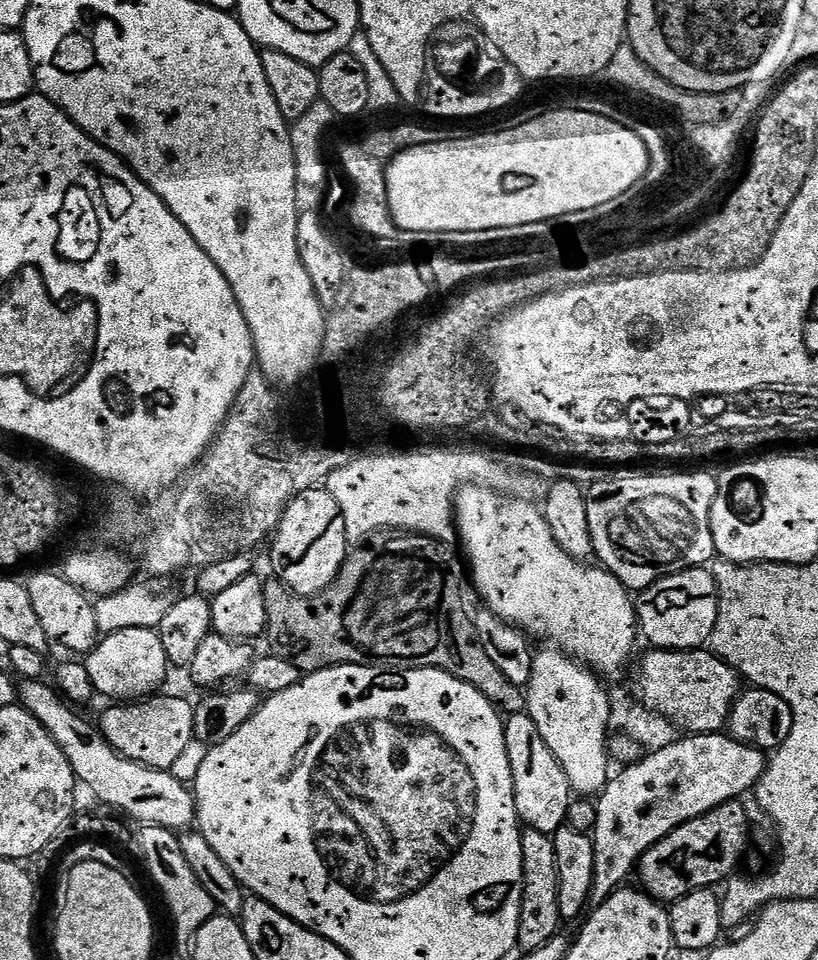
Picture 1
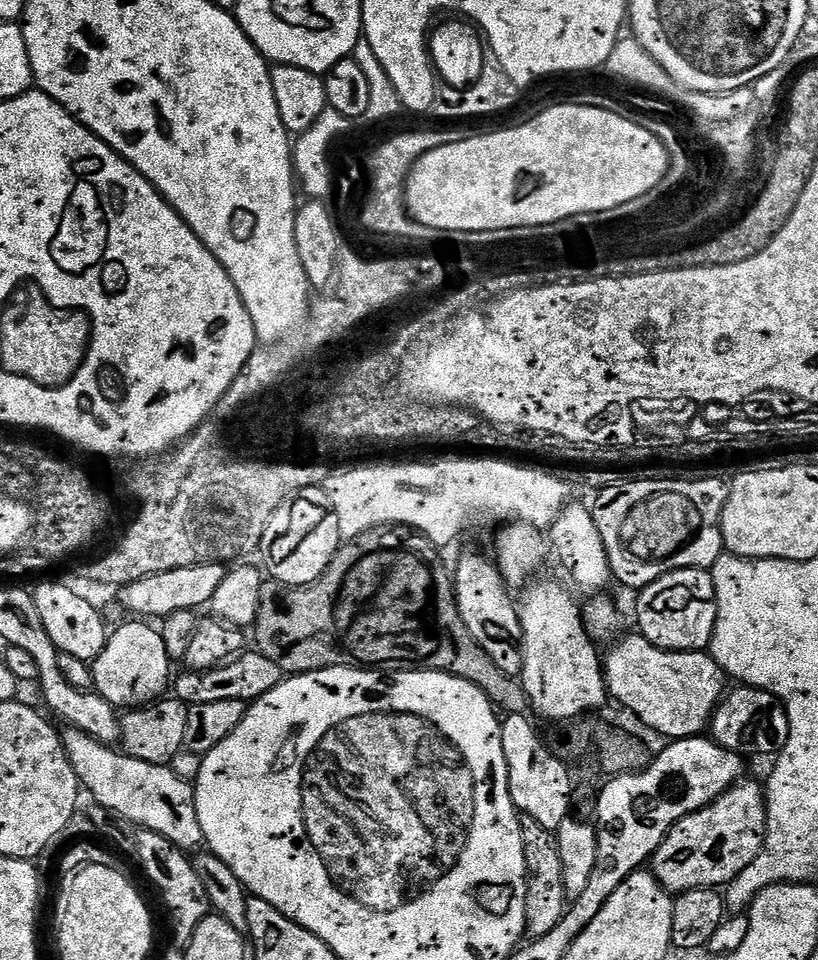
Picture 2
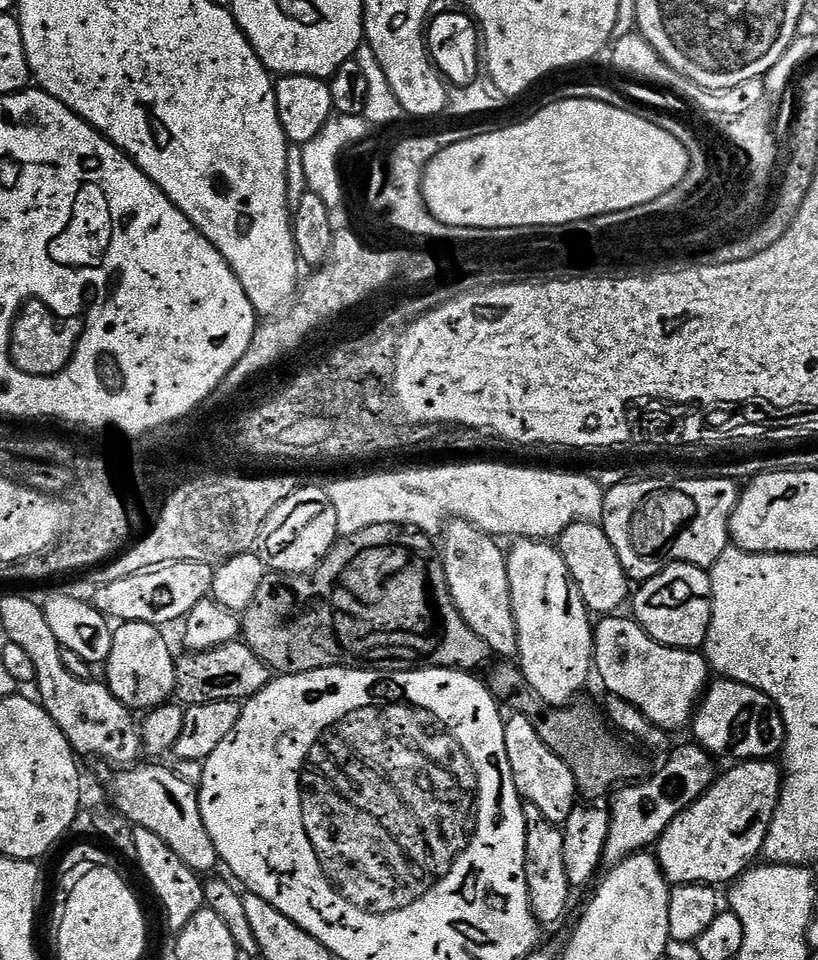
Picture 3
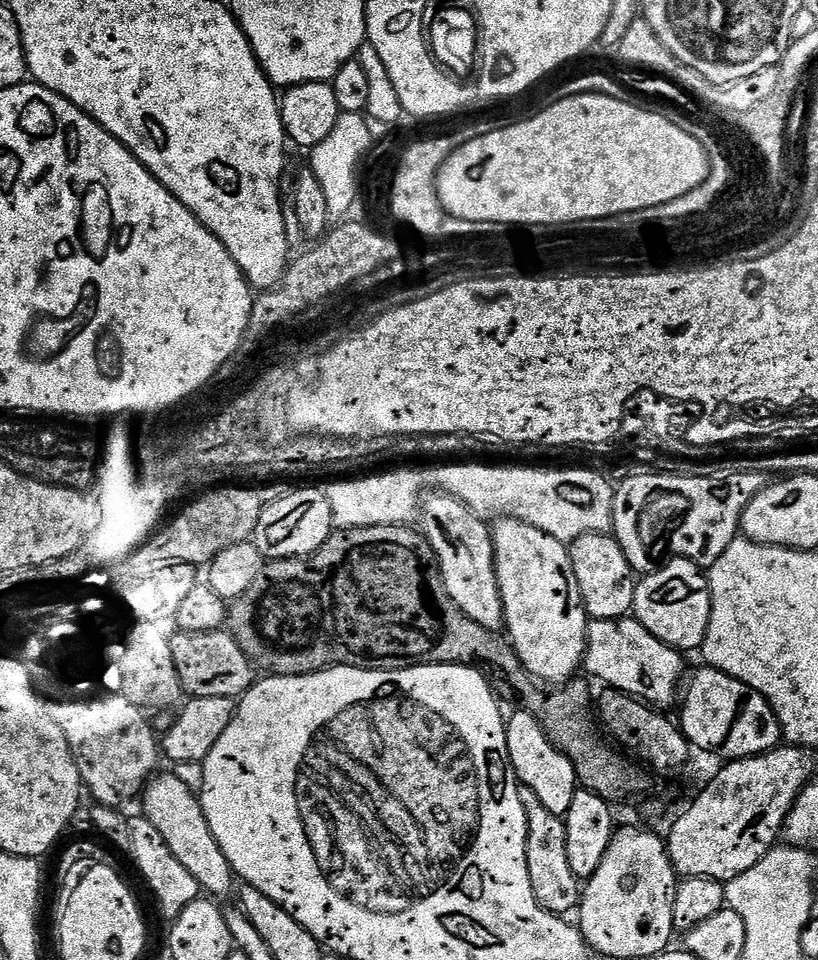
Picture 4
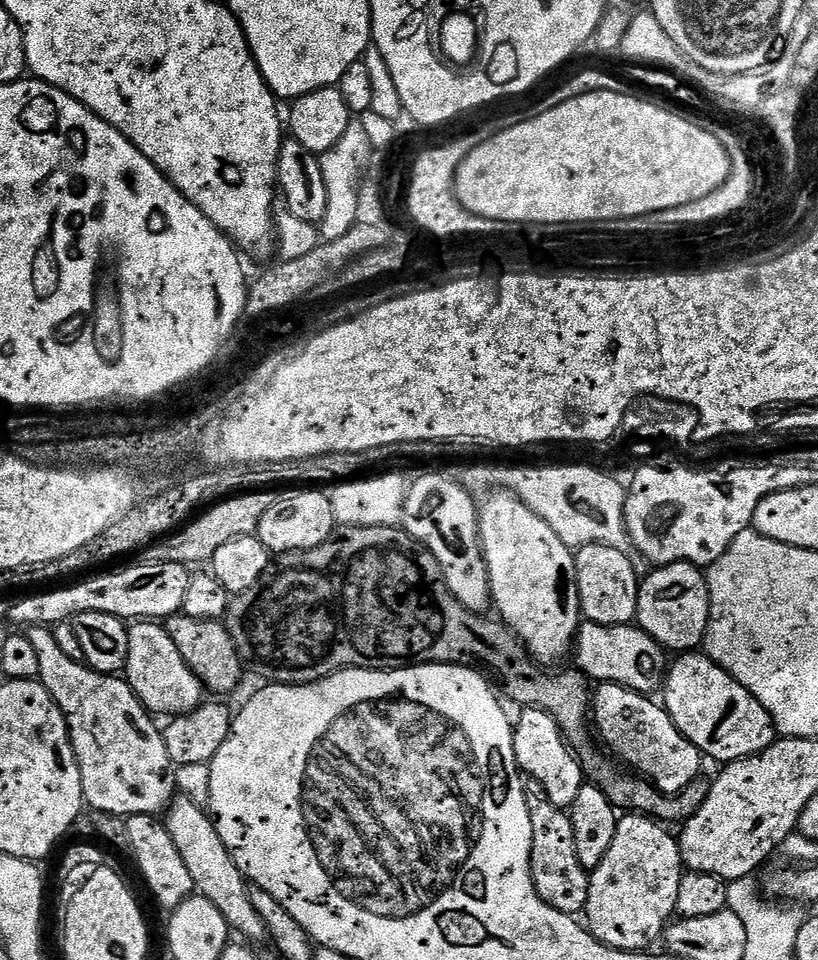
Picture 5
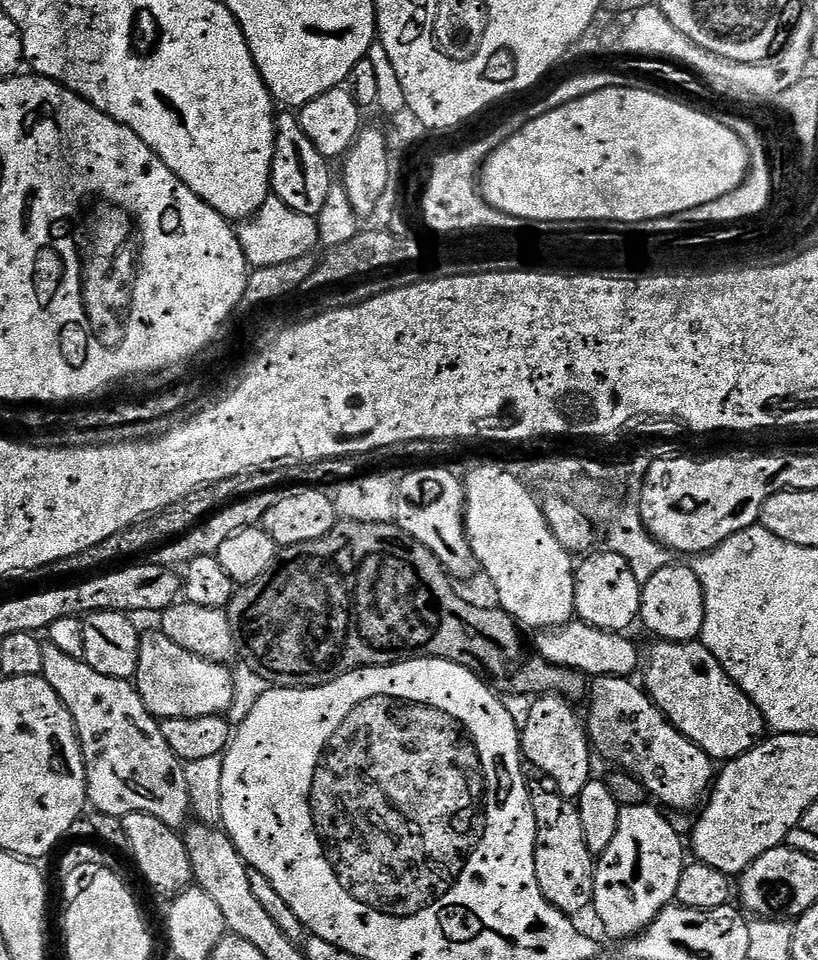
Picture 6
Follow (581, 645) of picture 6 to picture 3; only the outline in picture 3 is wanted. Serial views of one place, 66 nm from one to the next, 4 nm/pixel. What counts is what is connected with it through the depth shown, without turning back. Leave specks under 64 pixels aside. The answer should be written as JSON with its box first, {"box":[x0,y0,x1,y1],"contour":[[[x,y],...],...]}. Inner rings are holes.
{"box":[594,614,710,734],"contour":[[[608,614],[603,617],[601,624],[597,623],[594,628],[594,672],[604,683],[605,693],[608,696],[617,696],[626,702],[630,702],[642,715],[647,718],[655,728],[661,728],[663,732],[675,734],[679,728],[687,729],[691,725],[692,717],[696,715],[697,707],[710,683],[710,669],[708,659],[705,658],[703,651],[689,650],[687,648],[668,648],[665,644],[659,644],[649,632],[636,623],[635,619],[624,617],[624,614]]]}

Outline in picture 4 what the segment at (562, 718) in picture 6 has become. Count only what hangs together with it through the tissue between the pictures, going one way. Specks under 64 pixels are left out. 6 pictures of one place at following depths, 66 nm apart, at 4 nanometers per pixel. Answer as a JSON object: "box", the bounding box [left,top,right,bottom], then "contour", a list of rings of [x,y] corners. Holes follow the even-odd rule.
{"box":[506,710,578,816],"contour":[[[523,710],[513,711],[513,716],[509,715],[506,720],[506,742],[508,743],[508,757],[512,763],[512,769],[516,772],[517,781],[523,787],[534,790],[534,794],[542,801],[542,806],[550,810],[550,814],[555,816],[565,816],[570,810],[570,802],[574,802],[574,794],[578,791],[578,781],[576,779],[576,766],[571,755],[559,752],[552,745],[553,737],[544,733],[544,728],[539,724],[537,717],[531,712]]]}

